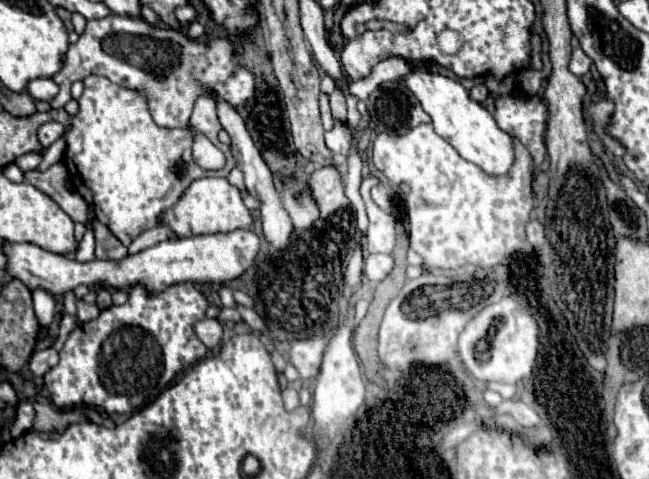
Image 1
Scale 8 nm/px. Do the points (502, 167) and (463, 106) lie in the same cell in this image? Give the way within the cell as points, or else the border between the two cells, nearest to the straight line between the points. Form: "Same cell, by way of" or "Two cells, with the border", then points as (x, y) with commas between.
Same cell, by way of (501, 161), (474, 131)

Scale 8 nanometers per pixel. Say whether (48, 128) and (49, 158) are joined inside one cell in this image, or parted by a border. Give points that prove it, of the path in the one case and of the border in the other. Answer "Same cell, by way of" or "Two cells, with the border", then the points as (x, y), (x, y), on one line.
Two cells, with the border (42, 151), (47, 150), (53, 143), (55, 143), (55, 141), (58, 141), (60, 138), (63, 137)

